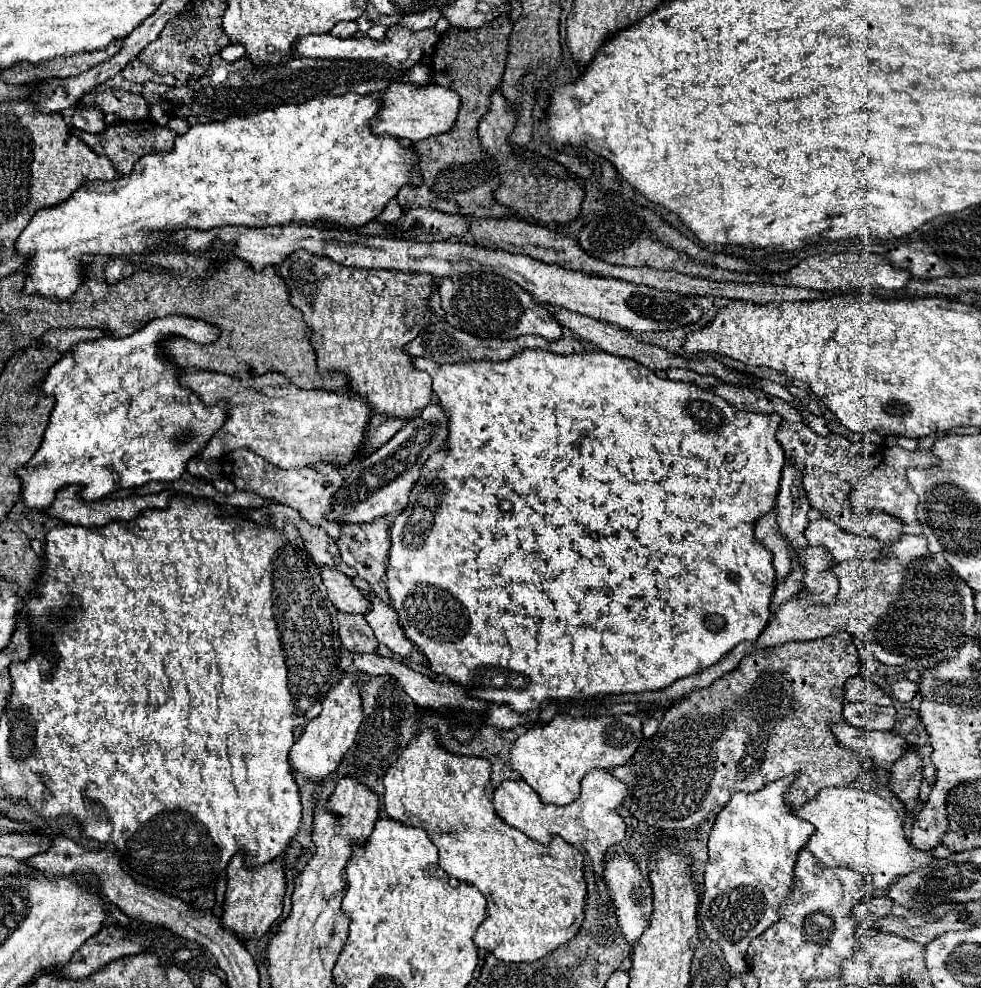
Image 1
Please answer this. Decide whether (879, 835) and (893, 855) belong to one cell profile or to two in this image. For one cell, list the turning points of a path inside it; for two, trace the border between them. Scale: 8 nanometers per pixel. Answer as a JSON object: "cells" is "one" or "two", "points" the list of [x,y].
{"cells":"one","points":[[884,844]]}

